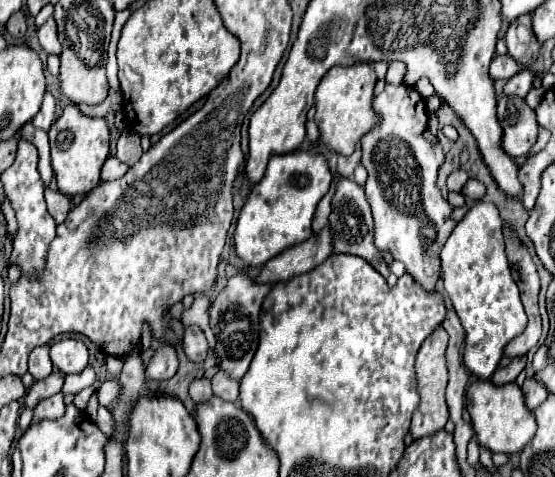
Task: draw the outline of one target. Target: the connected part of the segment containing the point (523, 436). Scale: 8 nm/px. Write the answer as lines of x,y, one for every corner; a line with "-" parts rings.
481,379
475,381
475,383
469,387
469,391
467,391
467,411
469,411
469,415
471,415
471,423
473,423
475,437
477,437
479,445
487,447
491,453
497,453
497,451
499,451
499,453
507,453
507,455
517,453
517,451
521,451
521,449
531,441
531,437
533,437
535,431
537,431
535,417
533,417
531,409
527,409
525,399
523,399
523,393
521,393
521,389
517,387
517,383
507,383
507,385
497,387
497,385
493,385
491,381
481,381

